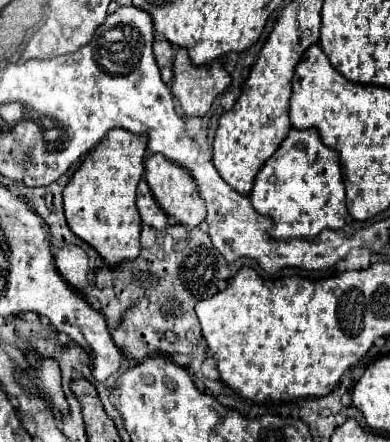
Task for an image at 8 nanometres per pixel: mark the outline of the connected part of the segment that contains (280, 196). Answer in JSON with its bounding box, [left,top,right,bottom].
[249,128,347,240]

